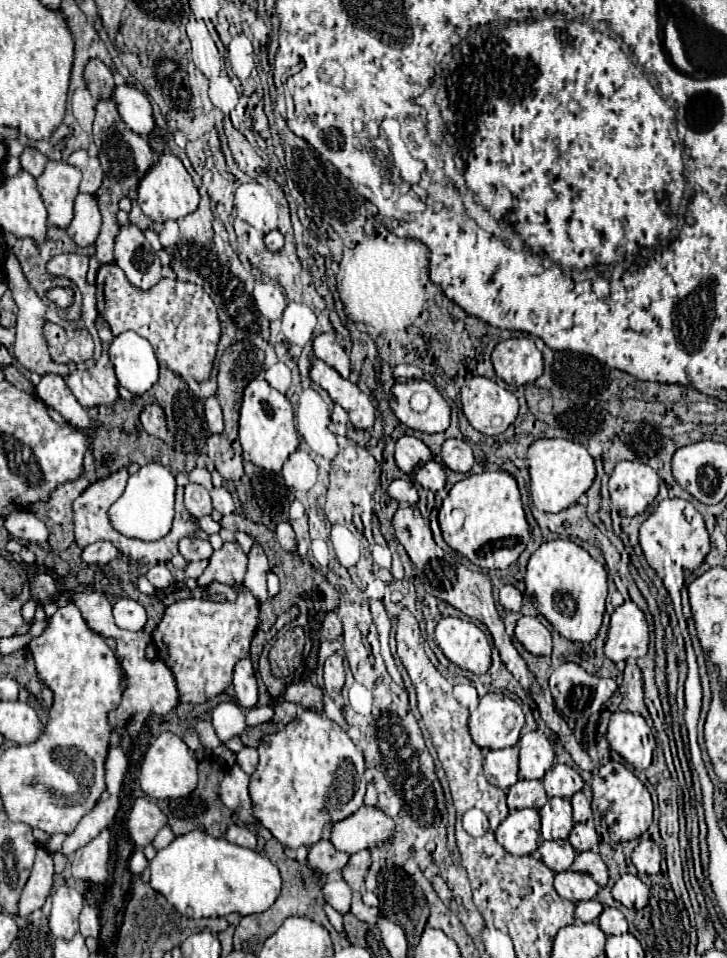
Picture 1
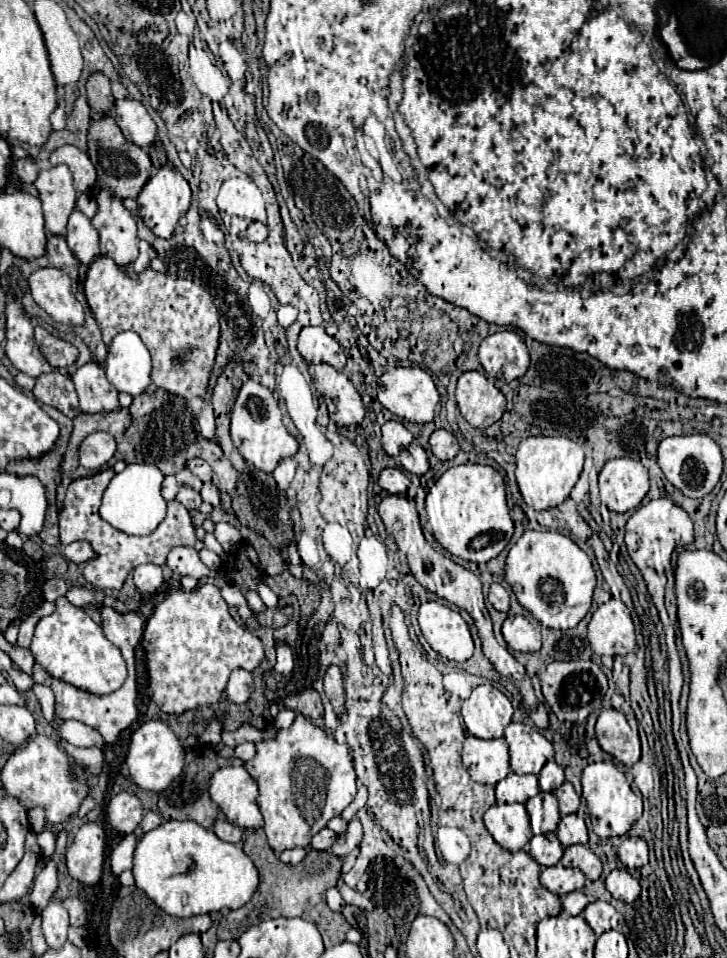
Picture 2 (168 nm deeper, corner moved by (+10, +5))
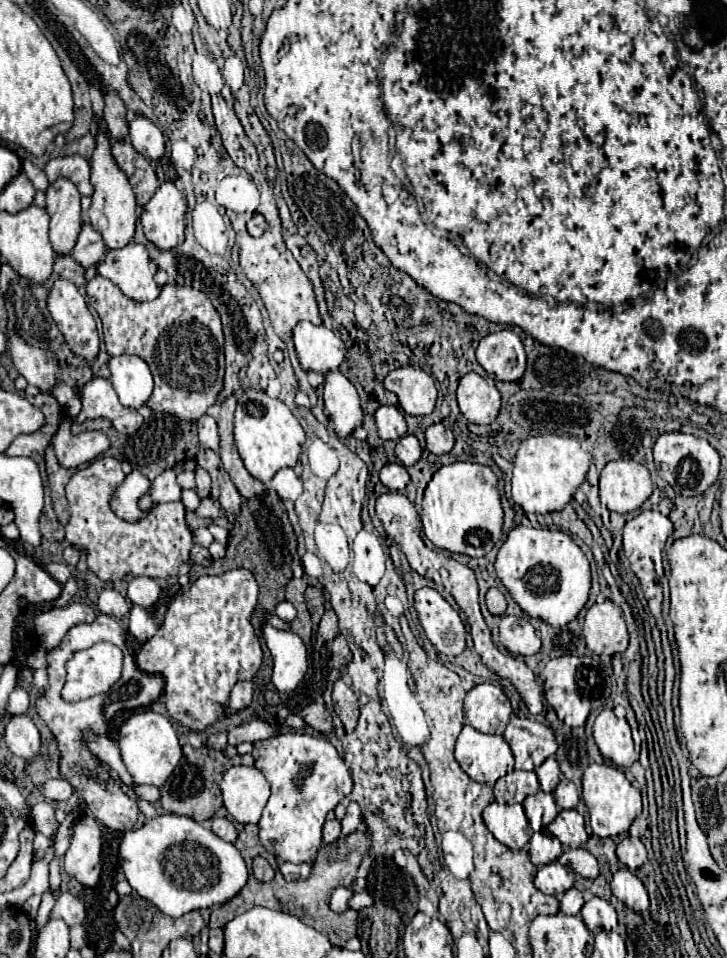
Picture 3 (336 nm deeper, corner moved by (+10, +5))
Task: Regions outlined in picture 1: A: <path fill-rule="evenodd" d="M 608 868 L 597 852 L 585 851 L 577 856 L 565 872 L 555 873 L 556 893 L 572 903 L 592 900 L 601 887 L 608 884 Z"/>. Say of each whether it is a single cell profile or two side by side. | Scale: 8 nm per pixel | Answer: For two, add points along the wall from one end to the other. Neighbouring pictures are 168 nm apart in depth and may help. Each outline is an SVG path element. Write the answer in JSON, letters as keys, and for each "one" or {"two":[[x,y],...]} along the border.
{"A":{"two":[[569,869],[587,873],[600,887]]}}

